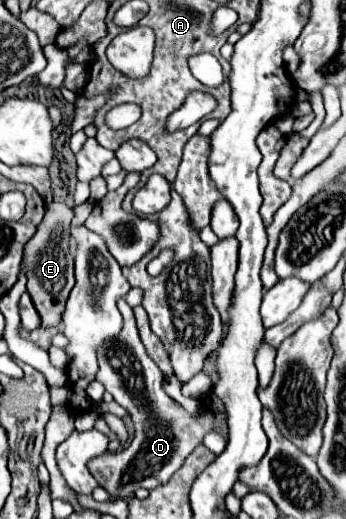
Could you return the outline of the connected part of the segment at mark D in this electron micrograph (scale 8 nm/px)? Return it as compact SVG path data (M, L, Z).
M122 299L118 301L120 313L124 315L124 329L116 339L110 339L98 351L98 375L96 379L106 387L114 401L130 411L136 427L136 437L128 449L98 455L88 463L94 479L102 489L108 491L110 501L128 499L138 487L156 489L166 485L170 477L182 467L186 457L202 443L202 437L214 427L212 411L206 411L200 419L194 419L184 411L174 399L170 399L162 389L162 373L156 363L146 355L144 345L138 337L136 319L132 307Z

